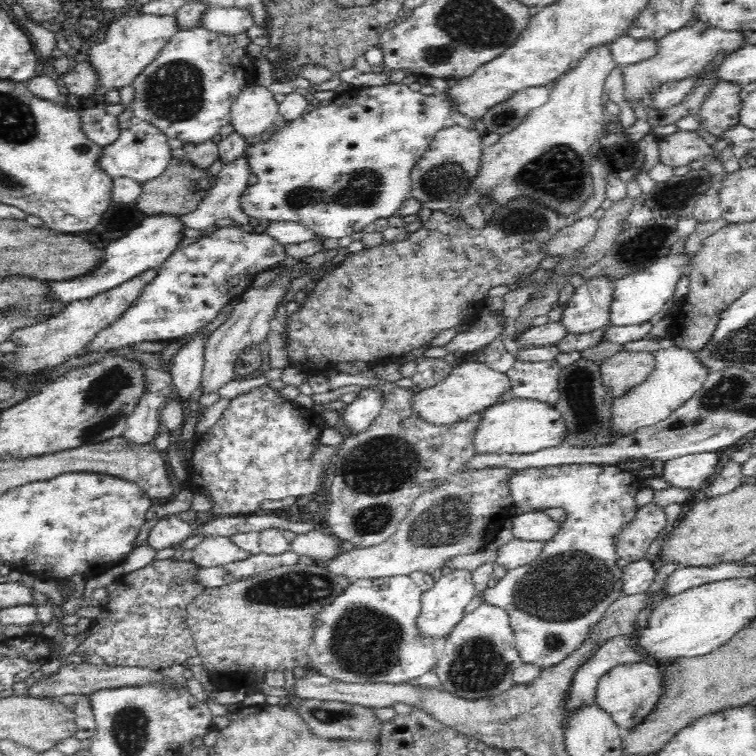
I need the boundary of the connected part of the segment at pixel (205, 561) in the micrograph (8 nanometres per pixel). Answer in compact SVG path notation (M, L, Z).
M213 536L206 537L200 544L193 548L192 561L198 567L219 567L233 562L242 562L250 558L251 552L242 550L230 537Z

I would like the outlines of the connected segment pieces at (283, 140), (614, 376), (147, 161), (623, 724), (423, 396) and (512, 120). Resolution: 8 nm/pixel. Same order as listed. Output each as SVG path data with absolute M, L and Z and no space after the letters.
M388 84L388 86L374 87L353 87L347 91L337 93L328 106L317 107L314 103L313 110L303 112L300 116L287 121L284 127L280 127L278 131L267 142L253 142L251 140L250 147L250 165L252 165L251 183L242 194L242 209L246 211L249 217L264 218L269 221L298 221L312 229L318 237L322 238L342 238L342 236L350 236L354 232L364 230L374 220L378 218L390 218L397 214L400 206L411 198L411 168L416 161L427 151L430 143L434 141L436 134L443 130L448 124L450 115L458 112L458 101L454 95L450 93L442 93L430 89L423 91L411 91L408 85Z
M623 350L603 361L601 374L614 395L644 382L655 370L657 359L649 351Z
M128 108L124 109L118 118L122 125L122 135L116 143L104 147L104 158L102 158L104 169L114 178L127 176L141 183L164 174L173 159L169 137L157 126L136 118Z
M623 662L599 678L595 699L625 733L633 732L634 728L642 726L646 718L654 714L660 704L666 690L662 671L656 662Z
M464 362L454 368L446 379L415 394L415 406L422 417L430 422L454 424L472 414L484 413L493 408L498 404L498 398L509 392L512 386L512 380L504 372L490 370L480 362Z
M553 85L526 87L502 102L489 106L482 116L486 126L483 135L494 133L501 138L510 135L530 116L530 113L550 100L552 87Z

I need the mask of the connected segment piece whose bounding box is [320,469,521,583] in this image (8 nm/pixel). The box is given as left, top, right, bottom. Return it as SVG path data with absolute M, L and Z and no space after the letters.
M489 469L460 477L452 474L448 486L434 492L426 491L419 496L389 542L366 550L346 551L320 565L332 576L341 576L351 583L362 579L408 575L412 571L432 573L436 568L442 568L446 559L476 554L496 538L504 521L509 518L508 510L514 505L510 487L520 473L518 470Z

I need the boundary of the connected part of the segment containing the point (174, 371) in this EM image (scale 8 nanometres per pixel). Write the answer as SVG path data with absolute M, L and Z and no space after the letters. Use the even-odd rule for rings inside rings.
M201 335L183 346L174 356L171 368L171 376L174 378L176 387L183 394L182 402L190 400L193 391L202 382L204 350L207 336Z

